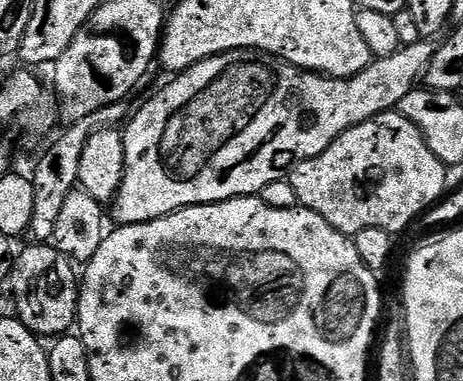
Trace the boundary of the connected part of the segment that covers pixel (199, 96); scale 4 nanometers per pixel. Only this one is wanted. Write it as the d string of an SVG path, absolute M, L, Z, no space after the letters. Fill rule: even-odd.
M422 41L417 44L402 46L391 57L374 59L363 73L352 75L350 79L333 79L330 75L317 75L314 71L300 71L295 65L283 61L277 55L268 55L265 51L228 51L210 59L191 65L186 71L174 74L173 79L154 99L149 100L137 113L124 124L125 136L125 173L117 197L111 204L111 215L121 225L146 223L152 219L162 219L172 211L181 211L184 207L198 207L204 203L222 203L228 199L257 197L271 181L286 178L297 164L311 157L319 157L323 149L327 149L347 129L355 129L355 125L363 125L363 121L371 121L371 117L381 115L384 111L400 108L403 97L411 93L424 80L425 71L431 65L431 57L437 51L438 44L433 41Z

